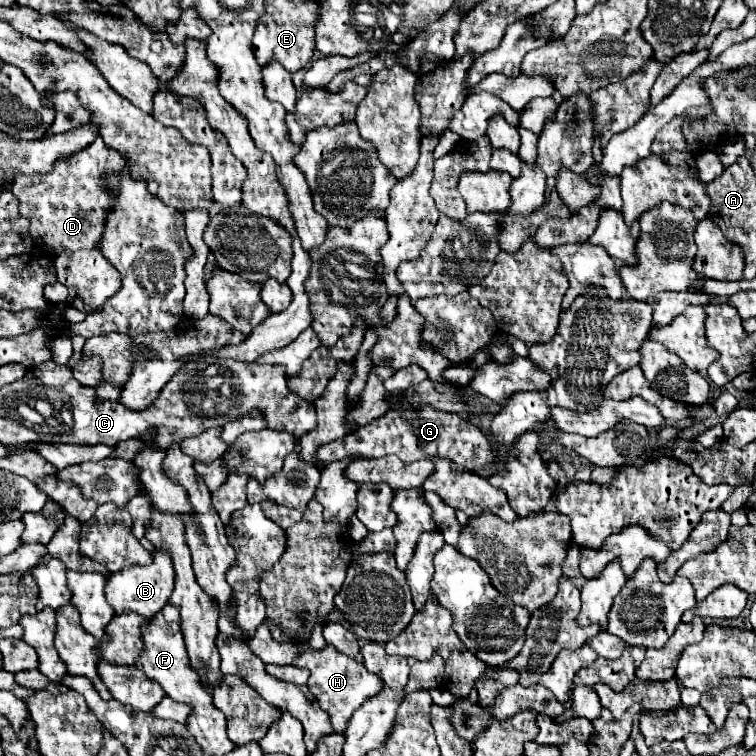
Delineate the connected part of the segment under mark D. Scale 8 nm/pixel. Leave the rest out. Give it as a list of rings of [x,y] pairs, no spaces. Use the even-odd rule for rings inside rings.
[[[100,136],[86,146],[86,150],[72,154],[72,158],[62,158],[62,162],[58,162],[50,174],[16,178],[12,182],[12,192],[20,200],[20,214],[30,220],[30,236],[34,244],[52,256],[64,250],[94,248],[102,236],[104,216],[112,204],[102,176],[108,170],[120,168],[122,156],[116,150],[110,150]]]

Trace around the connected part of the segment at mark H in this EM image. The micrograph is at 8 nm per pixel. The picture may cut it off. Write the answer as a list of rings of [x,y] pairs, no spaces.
[[[330,644],[322,650],[304,650],[302,654],[298,654],[298,658],[294,658],[292,666],[302,666],[302,668],[310,670],[308,688],[316,696],[322,710],[326,710],[330,714],[332,730],[338,734],[342,734],[346,730],[346,724],[348,724],[350,716],[354,714],[354,710],[366,698],[378,694],[384,686],[378,676],[364,670],[364,664],[360,664],[352,658],[346,658],[344,654],[338,654],[338,650],[334,650],[334,646],[330,646]]]

